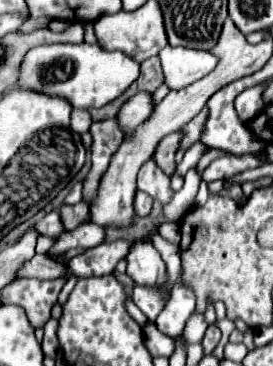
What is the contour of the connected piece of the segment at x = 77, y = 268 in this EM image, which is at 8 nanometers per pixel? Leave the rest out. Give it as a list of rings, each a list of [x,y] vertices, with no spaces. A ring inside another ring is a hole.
[[[116,240],[116,242],[104,242],[90,250],[86,250],[80,256],[70,258],[68,268],[74,276],[86,278],[86,276],[106,276],[112,274],[116,264],[128,254],[130,240]]]

